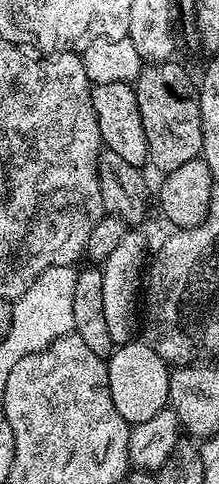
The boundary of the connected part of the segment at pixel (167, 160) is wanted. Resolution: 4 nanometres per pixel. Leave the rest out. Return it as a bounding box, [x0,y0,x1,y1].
[134,64,203,172]

